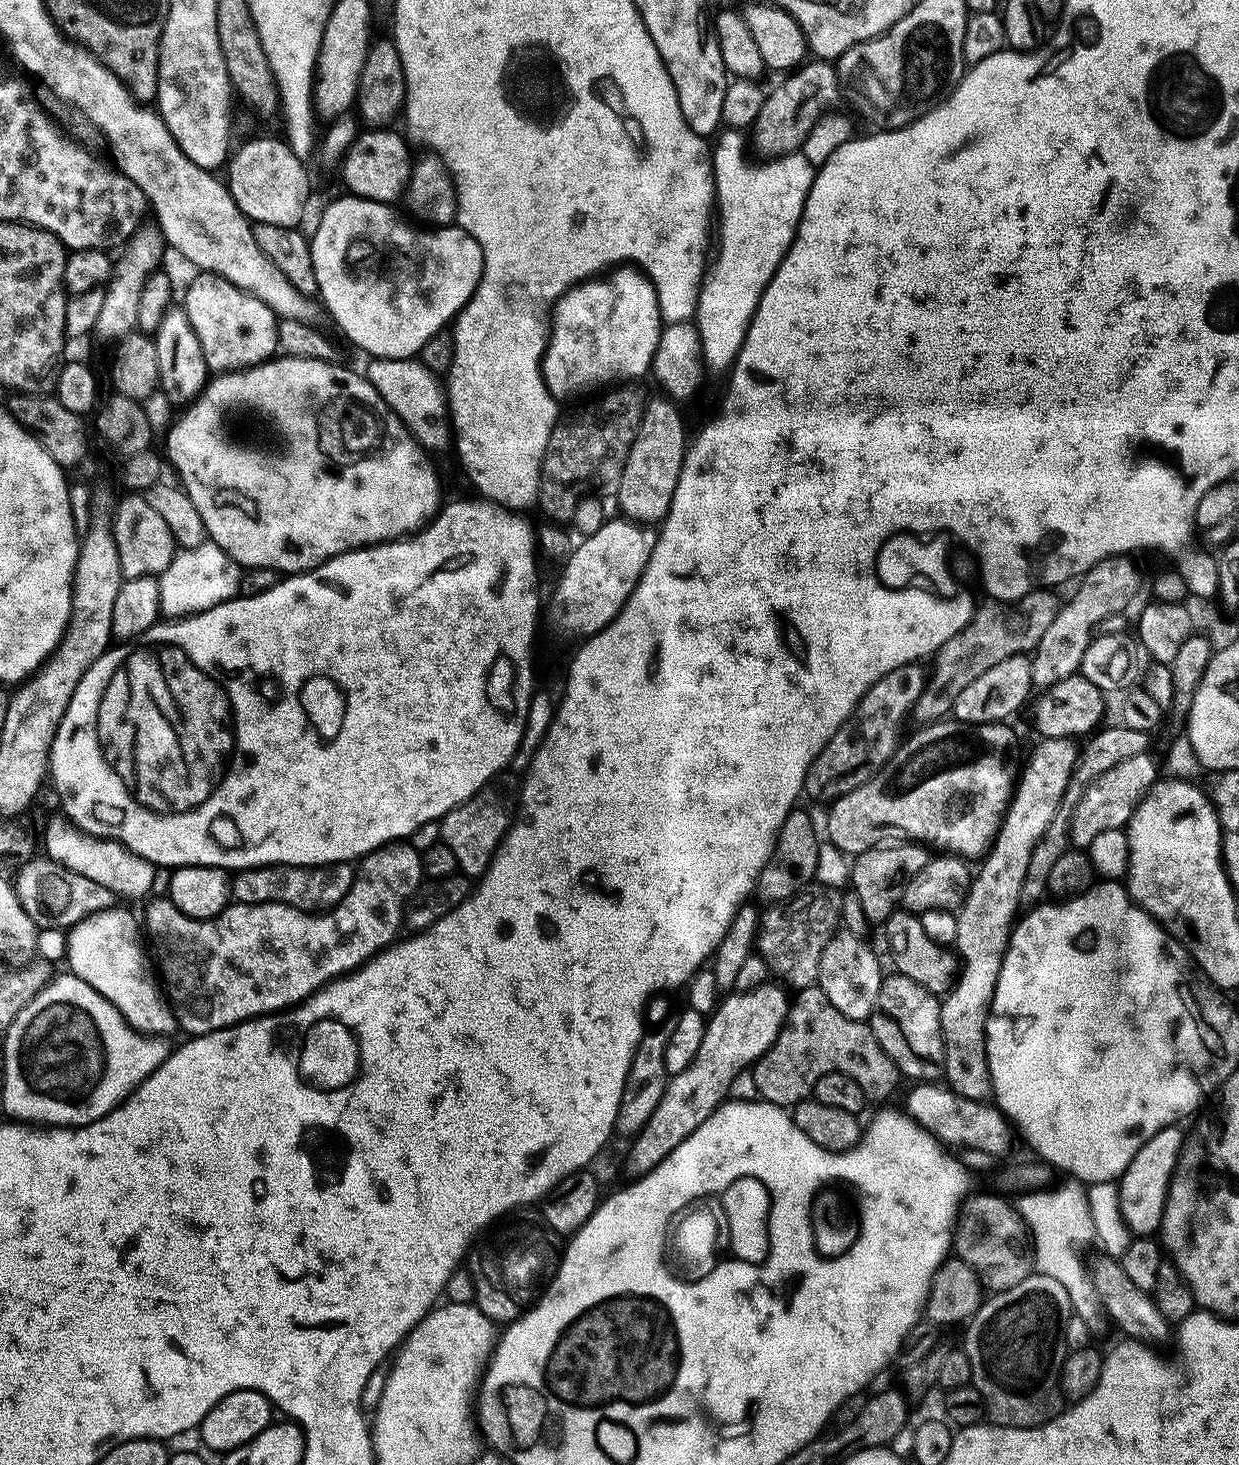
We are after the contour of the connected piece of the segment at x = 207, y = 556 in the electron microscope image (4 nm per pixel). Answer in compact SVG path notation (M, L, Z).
M205 542L197 548L180 548L176 557L166 566L166 570L160 573L160 611L168 618L183 618L198 612L205 612L207 608L213 608L216 604L222 604L231 600L240 591L241 565L231 560L225 552L216 544Z

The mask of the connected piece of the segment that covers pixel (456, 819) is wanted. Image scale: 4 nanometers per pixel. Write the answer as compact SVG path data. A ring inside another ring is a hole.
M492 787L481 788L469 800L459 804L457 808L451 808L439 819L442 843L450 846L457 869L469 878L483 876L484 871L492 864L492 859L496 857L496 851L510 827L508 796L502 789Z

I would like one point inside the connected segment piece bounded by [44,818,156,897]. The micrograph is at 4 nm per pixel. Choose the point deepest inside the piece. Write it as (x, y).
(105, 861)

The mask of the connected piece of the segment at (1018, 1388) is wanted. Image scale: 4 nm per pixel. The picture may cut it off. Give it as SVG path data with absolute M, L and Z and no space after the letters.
M1029 1274L1022 1282L1018 1282L1018 1286L1010 1286L1010 1290L989 1295L967 1321L963 1329L962 1351L970 1358L972 1384L978 1394L982 1394L984 1411L993 1425L1001 1428L1037 1428L1060 1415L1060 1371L1066 1355L1064 1324L1072 1315L1070 1294L1066 1294L1062 1282L1054 1282L1054 1278L1039 1274Z

